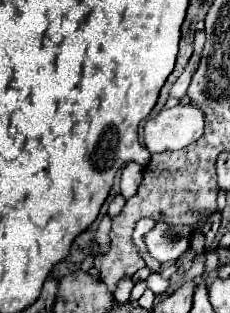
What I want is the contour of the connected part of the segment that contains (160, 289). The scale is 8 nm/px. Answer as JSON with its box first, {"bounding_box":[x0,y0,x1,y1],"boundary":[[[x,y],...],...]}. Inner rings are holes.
{"bounding_box":[145,272,169,294],"boundary":[[[153,272],[149,274],[149,278],[145,278],[145,284],[149,290],[153,290],[155,294],[163,294],[167,288],[169,288],[169,280],[163,280],[159,276],[159,272]]]}

